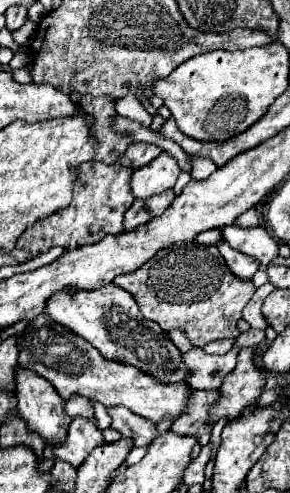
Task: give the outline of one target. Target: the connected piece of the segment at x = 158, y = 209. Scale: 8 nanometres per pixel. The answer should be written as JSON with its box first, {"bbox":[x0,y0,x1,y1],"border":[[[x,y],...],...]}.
{"bbox":[145,190,175,216],"border":[[[165,190],[163,194],[157,194],[157,196],[151,196],[145,204],[149,204],[149,210],[153,212],[153,216],[157,216],[157,214],[161,214],[171,202],[173,202],[173,198],[175,198],[175,194],[173,194],[173,190]]]}

